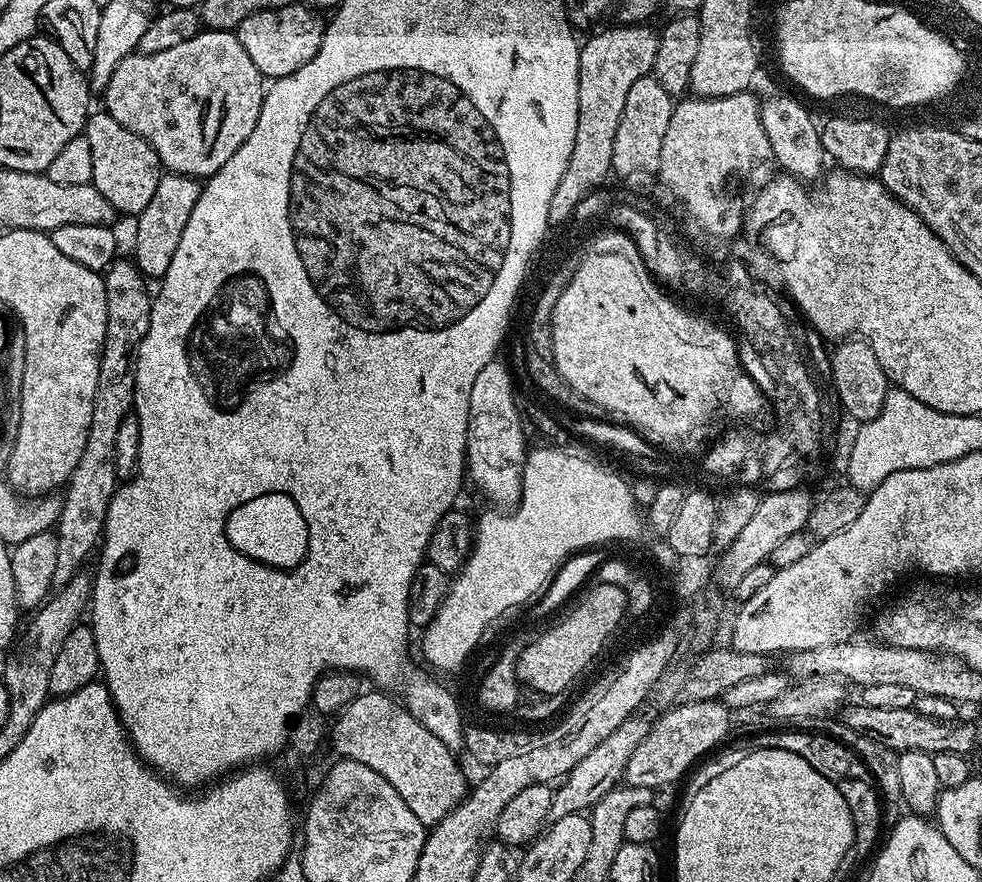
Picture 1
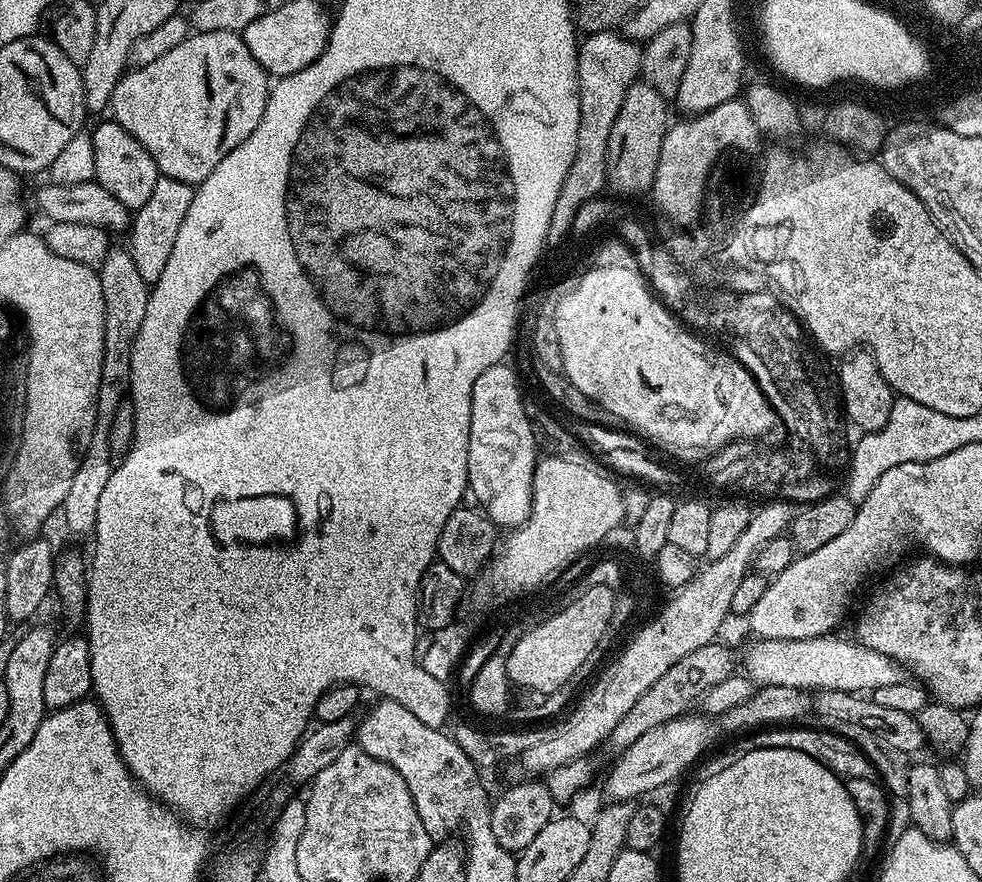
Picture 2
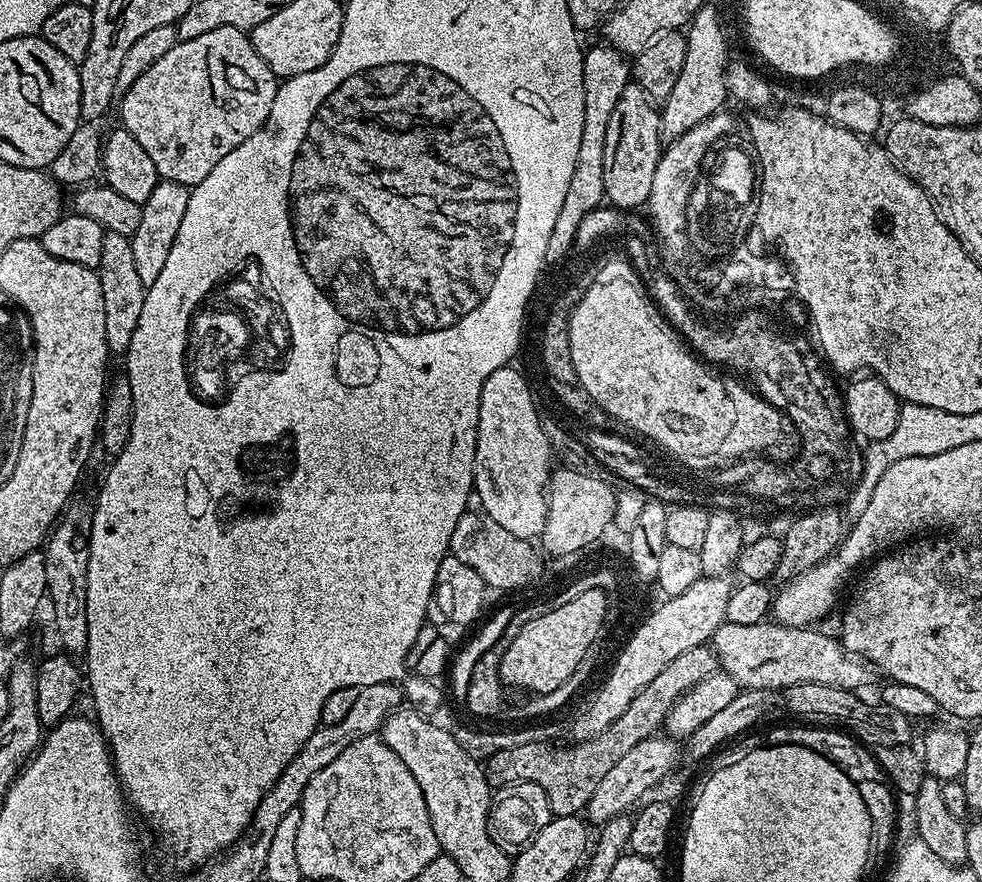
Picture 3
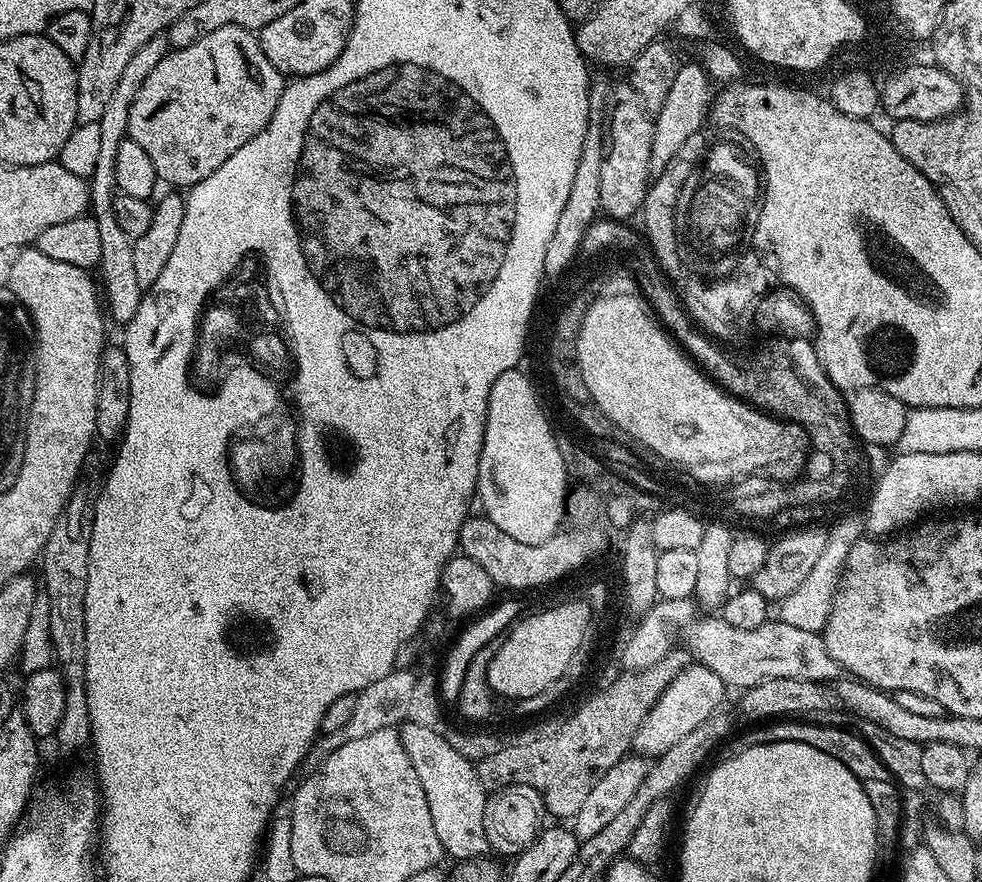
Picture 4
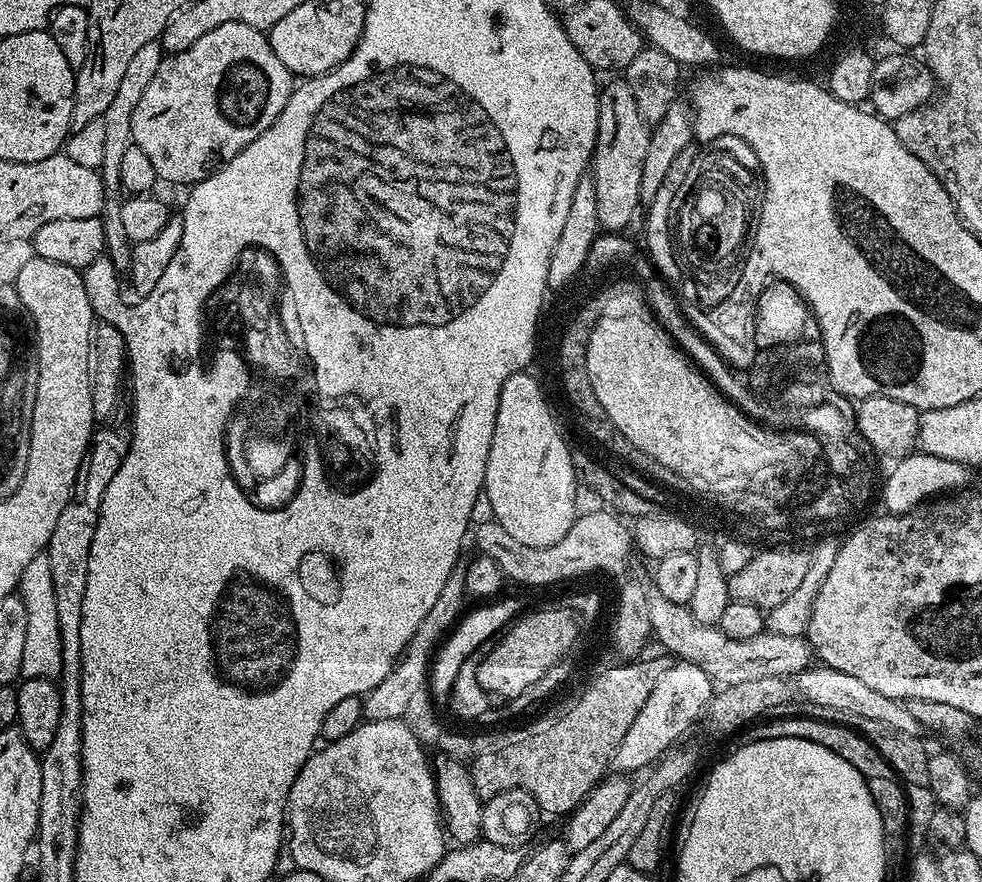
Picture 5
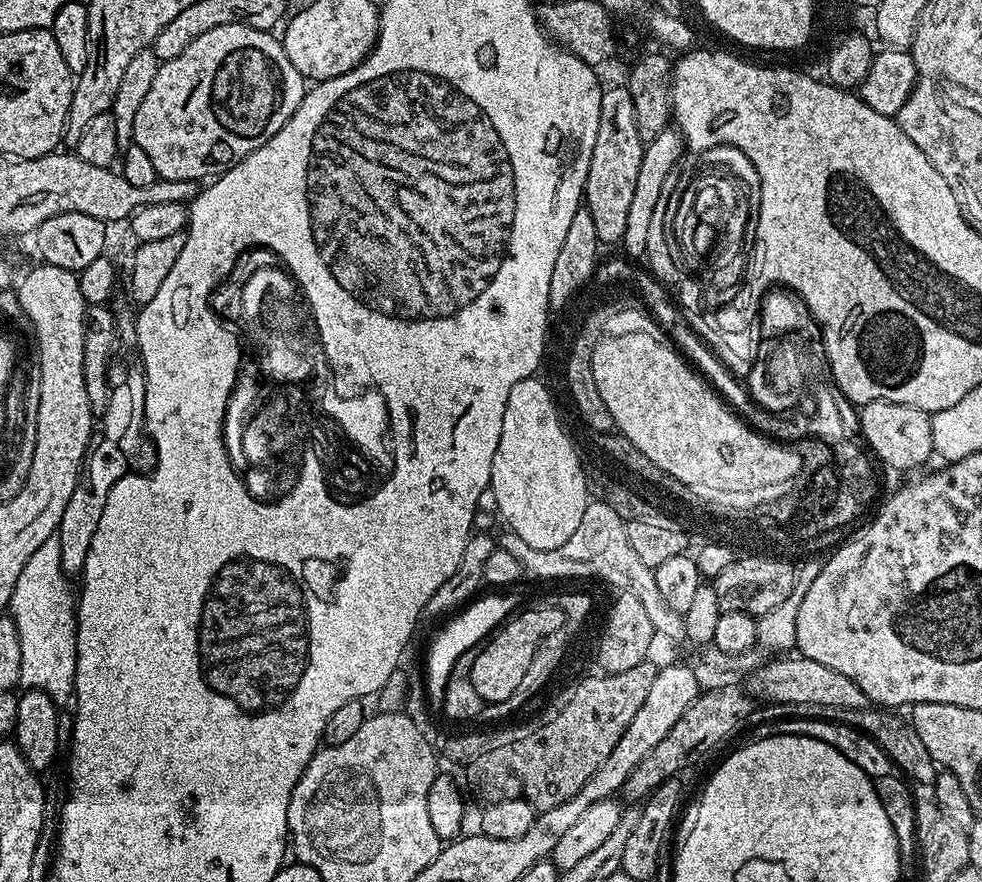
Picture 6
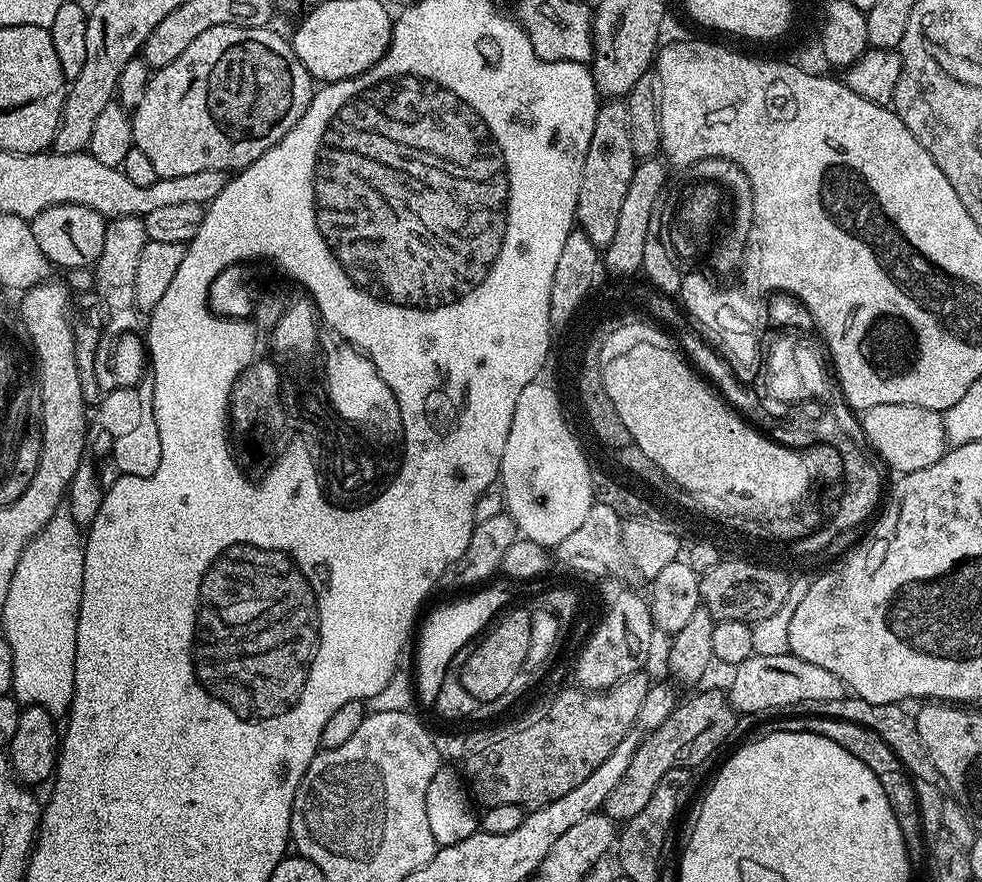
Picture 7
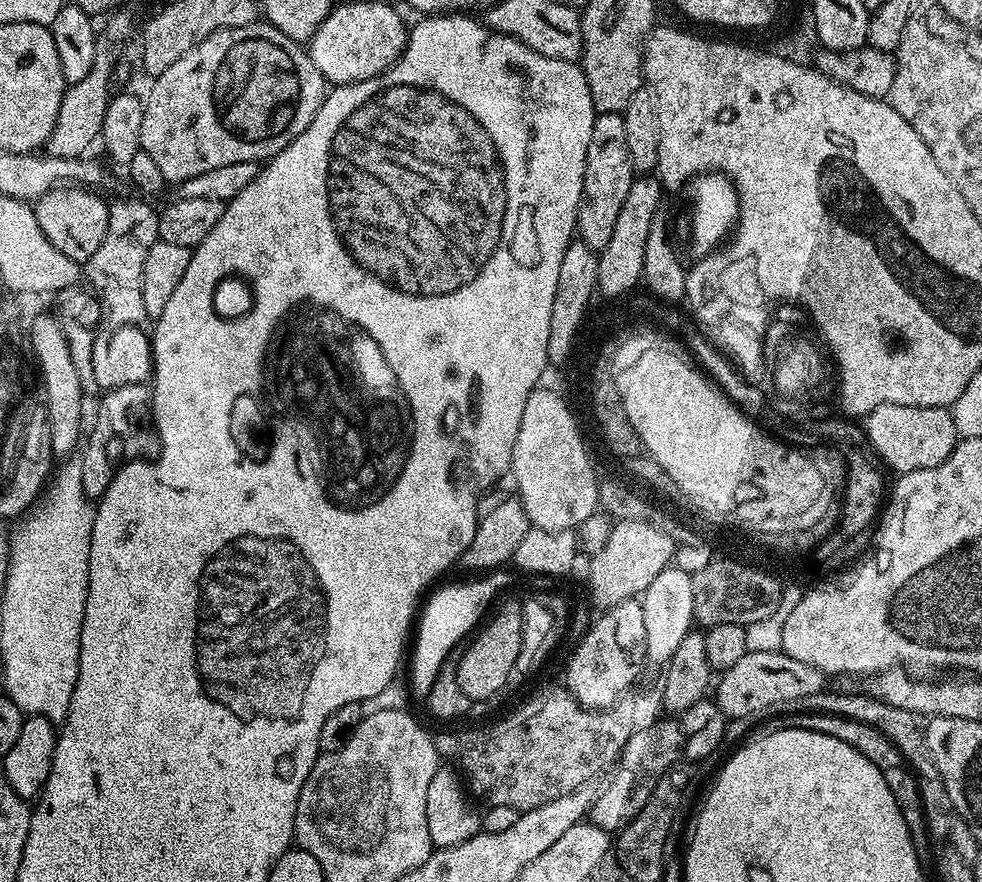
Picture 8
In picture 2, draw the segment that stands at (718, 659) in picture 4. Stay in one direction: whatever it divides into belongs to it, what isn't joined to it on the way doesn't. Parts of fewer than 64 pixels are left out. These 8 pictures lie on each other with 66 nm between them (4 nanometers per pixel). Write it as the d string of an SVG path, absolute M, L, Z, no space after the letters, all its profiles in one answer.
M829 634L818 638L798 638L797 640L762 640L751 641L753 644L742 652L742 672L756 686L794 686L805 690L842 690L857 694L870 694L881 686L895 686L896 683L909 679L909 669L899 664L886 654L878 654L878 650L870 650L855 639L843 640L840 634Z

